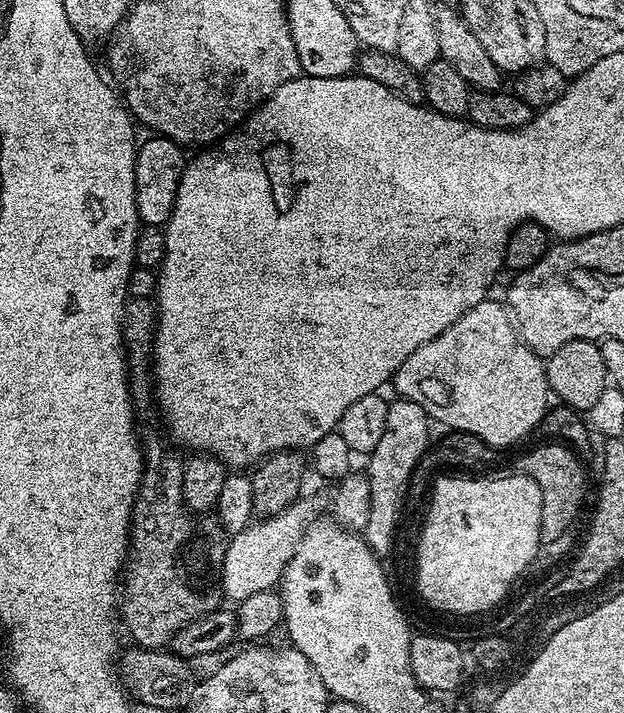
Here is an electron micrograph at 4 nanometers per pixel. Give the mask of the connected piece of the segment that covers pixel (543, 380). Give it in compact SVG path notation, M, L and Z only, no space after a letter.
M495 298L478 302L474 310L462 314L462 318L458 318L454 326L442 330L438 338L418 346L418 350L402 362L394 377L394 385L400 391L397 393L405 400L422 405L437 425L445 424L445 429L474 434L497 450L518 443L532 431L535 433L550 407L545 361L521 340L509 309L501 301L500 304Z

